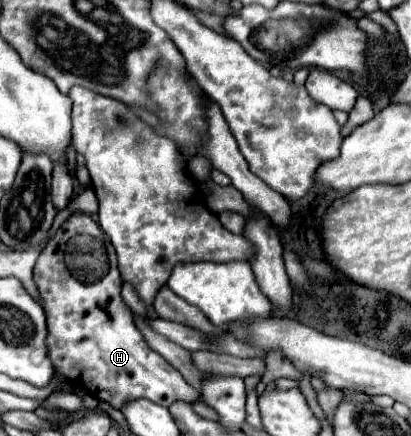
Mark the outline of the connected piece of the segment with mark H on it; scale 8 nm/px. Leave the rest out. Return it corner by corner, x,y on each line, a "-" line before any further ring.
72,214
56,232
56,236
40,252
34,266
34,282
38,286
42,308
48,322
48,348
56,372
62,372
72,386
84,388
88,394
108,402
120,410
124,404
146,398
160,406
176,400
194,402
198,392
186,384
180,372
172,368
160,354
148,348
144,336
134,324
134,314
120,296
122,278
112,256
108,276
98,282
82,284
64,266
66,242
76,234
106,238
100,226
88,214

